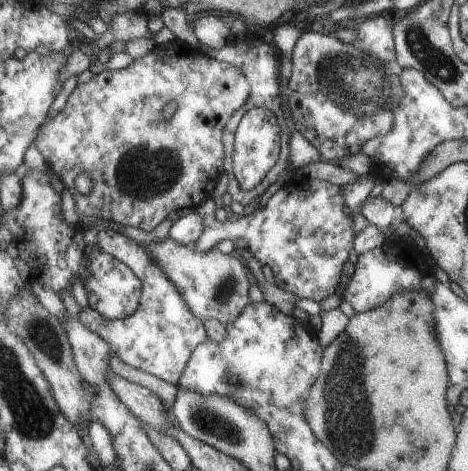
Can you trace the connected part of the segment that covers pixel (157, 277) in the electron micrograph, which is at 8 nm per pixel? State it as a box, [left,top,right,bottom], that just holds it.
[79,228,207,386]

